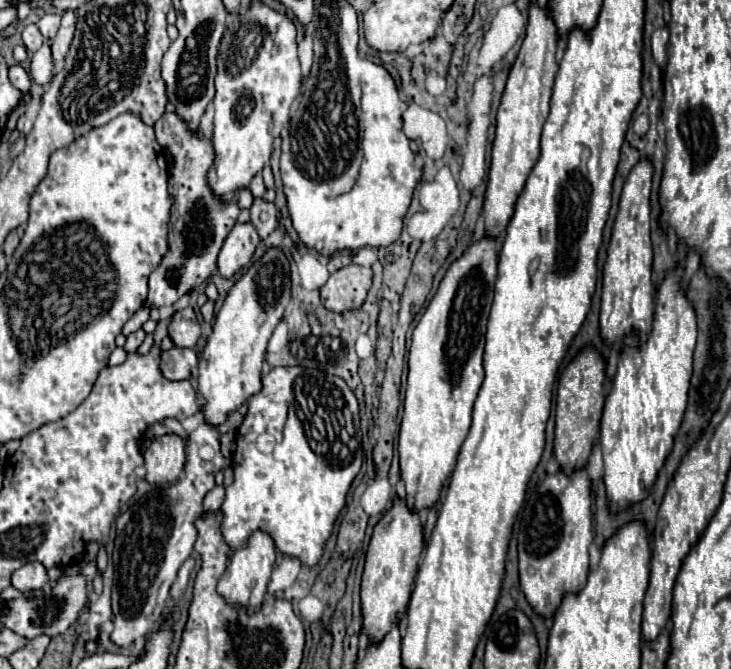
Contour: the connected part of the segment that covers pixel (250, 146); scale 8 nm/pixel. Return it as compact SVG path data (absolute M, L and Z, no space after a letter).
M264 4L252 6L246 14L236 16L236 22L228 26L218 52L218 74L216 74L216 96L214 96L214 162L208 170L208 186L222 202L236 202L236 194L248 188L252 178L262 172L270 160L272 144L280 134L282 126L290 120L290 108L300 94L300 62L298 62L296 26L282 14L266 8Z

